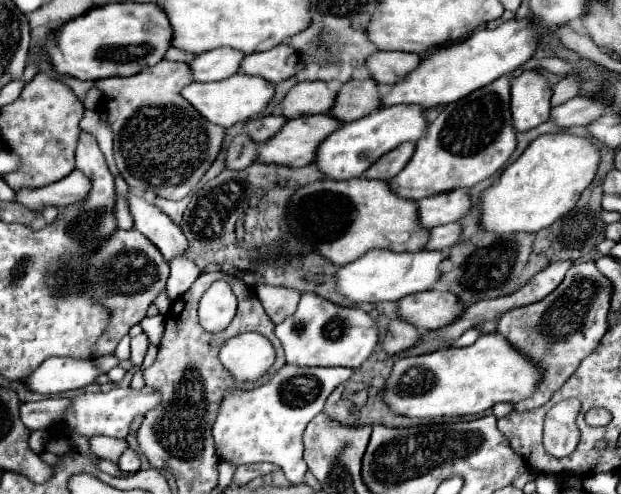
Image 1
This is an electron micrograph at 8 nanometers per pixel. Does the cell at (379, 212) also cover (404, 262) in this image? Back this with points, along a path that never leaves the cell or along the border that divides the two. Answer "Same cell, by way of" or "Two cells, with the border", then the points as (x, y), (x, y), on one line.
Two cells, with the border (340, 266), (356, 261), (359, 257), (373, 249), (390, 249), (396, 252), (426, 250)

